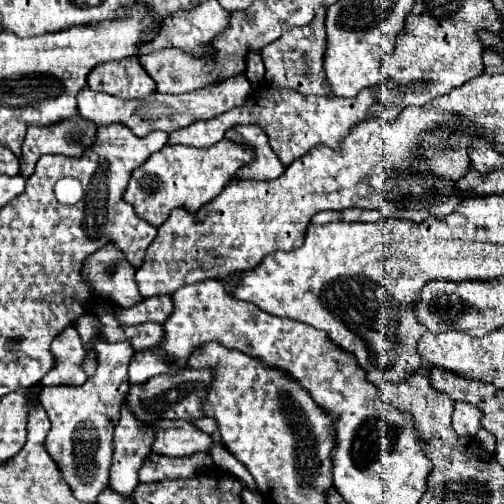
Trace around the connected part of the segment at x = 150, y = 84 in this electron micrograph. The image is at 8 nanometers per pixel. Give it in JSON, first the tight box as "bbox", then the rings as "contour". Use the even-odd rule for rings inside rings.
{"bbox":[88,57,156,99],"contour":[[[136,57],[100,63],[88,75],[88,87],[120,99],[144,99],[156,91],[154,79],[142,69]]]}

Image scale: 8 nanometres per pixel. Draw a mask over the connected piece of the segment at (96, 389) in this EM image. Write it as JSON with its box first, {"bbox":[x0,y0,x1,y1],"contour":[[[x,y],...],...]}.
{"bbox":[40,315,134,503],"contour":[[[94,315],[78,319],[76,329],[84,345],[92,343],[98,353],[98,369],[92,379],[82,387],[44,387],[40,391],[40,403],[48,411],[52,423],[48,439],[44,443],[48,455],[52,455],[64,481],[70,485],[78,501],[96,503],[96,497],[108,487],[108,471],[112,465],[112,437],[114,427],[120,421],[120,407],[128,395],[128,365],[134,349],[128,341],[120,345],[98,339],[98,321]]]}

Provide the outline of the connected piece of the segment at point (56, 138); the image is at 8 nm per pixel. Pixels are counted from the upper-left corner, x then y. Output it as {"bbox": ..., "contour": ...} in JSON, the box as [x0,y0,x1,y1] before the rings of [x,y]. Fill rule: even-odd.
{"bbox":[18,115,96,177],"contour":[[[76,115],[76,119],[64,119],[64,123],[56,123],[56,127],[28,127],[18,157],[20,175],[30,177],[42,155],[84,155],[84,151],[94,145],[96,131],[96,123],[82,115]]]}

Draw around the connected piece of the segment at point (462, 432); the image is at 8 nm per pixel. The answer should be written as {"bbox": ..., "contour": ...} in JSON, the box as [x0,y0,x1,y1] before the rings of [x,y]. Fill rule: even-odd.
{"bbox":[452,403,480,437],"contour":[[[454,403],[452,427],[460,437],[474,437],[480,429],[480,411],[468,403]]]}

